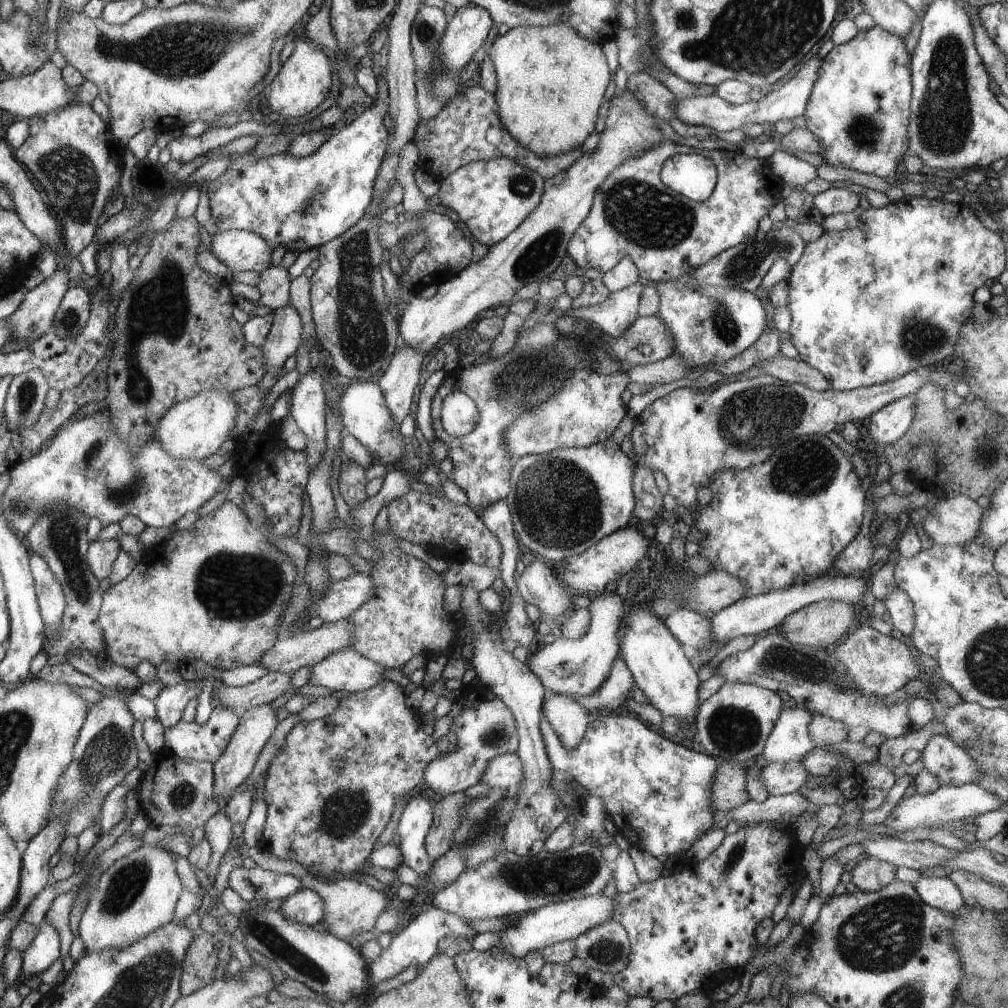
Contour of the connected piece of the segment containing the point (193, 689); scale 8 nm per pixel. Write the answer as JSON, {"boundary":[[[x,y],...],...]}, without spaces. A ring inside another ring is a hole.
{"boundary":[[[178,683],[171,687],[164,687],[154,700],[156,718],[165,729],[173,727],[181,721],[185,708],[192,698],[197,698],[202,692],[204,683],[189,685]]]}

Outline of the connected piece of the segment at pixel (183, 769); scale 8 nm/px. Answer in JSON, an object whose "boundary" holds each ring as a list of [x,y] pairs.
{"boundary":[[[162,746],[157,752],[156,760],[151,764],[149,770],[144,773],[136,789],[140,809],[145,812],[146,820],[152,827],[170,825],[193,831],[195,828],[204,826],[218,811],[222,810],[221,806],[213,797],[214,783],[213,764],[204,761],[192,761],[190,764],[186,764],[186,762],[182,762],[180,757],[177,757],[170,749]]]}

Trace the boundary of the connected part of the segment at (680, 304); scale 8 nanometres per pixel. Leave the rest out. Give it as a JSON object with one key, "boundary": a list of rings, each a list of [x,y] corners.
{"boundary":[[[680,280],[662,281],[655,283],[661,301],[659,311],[665,327],[673,334],[675,352],[682,355],[689,365],[699,366],[712,364],[712,362],[726,362],[739,356],[742,351],[752,347],[760,338],[767,325],[764,302],[755,293],[746,292],[739,288],[722,288],[721,286],[707,286],[703,289],[691,289]]]}

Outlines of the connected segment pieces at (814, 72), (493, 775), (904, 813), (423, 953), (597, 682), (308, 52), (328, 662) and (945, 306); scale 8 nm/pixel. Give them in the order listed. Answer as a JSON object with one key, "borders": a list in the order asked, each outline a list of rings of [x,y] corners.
{"borders":[[[[815,55],[802,66],[800,71],[790,82],[786,82],[782,88],[774,90],[763,96],[760,102],[742,103],[741,105],[733,105],[726,102],[718,95],[703,96],[689,96],[686,98],[675,100],[676,117],[682,120],[684,124],[693,124],[698,126],[706,126],[718,132],[726,132],[734,129],[739,129],[743,124],[756,124],[764,122],[778,122],[778,120],[791,120],[802,116],[806,112],[806,107],[812,92],[814,83],[819,77],[821,69],[822,58]]],[[[516,753],[500,755],[490,762],[482,783],[490,787],[513,790],[523,779],[523,774],[523,762]]],[[[976,783],[962,786],[940,785],[936,792],[927,795],[915,793],[909,797],[904,796],[891,814],[886,817],[883,824],[893,832],[905,832],[922,827],[936,828],[936,825],[942,822],[946,824],[957,820],[973,821],[979,814],[1000,810],[1003,804],[1003,800],[996,793]]],[[[429,905],[426,911],[418,914],[411,922],[406,922],[404,927],[393,935],[388,950],[382,950],[378,960],[369,963],[369,972],[372,986],[381,984],[382,982],[396,976],[408,966],[424,966],[438,952],[438,943],[444,937],[453,936],[472,941],[479,933],[471,928],[467,921],[452,913],[445,913],[436,907]]],[[[604,592],[592,597],[589,605],[590,626],[581,639],[555,640],[552,644],[542,644],[532,653],[526,664],[551,692],[582,696],[592,694],[603,685],[610,674],[612,663],[621,656],[619,649],[619,628],[626,614],[626,597],[614,592]]],[[[301,36],[295,41],[295,48],[290,57],[281,64],[279,72],[272,80],[270,92],[266,96],[268,106],[273,110],[273,117],[302,118],[318,108],[332,86],[332,68],[328,64],[326,54],[314,46],[314,42]]],[[[352,649],[333,652],[314,665],[310,684],[332,691],[368,691],[386,680],[386,668]]],[[[909,197],[901,201],[889,202],[883,208],[869,207],[866,210],[860,210],[859,220],[859,225],[843,231],[824,231],[817,240],[807,244],[803,255],[791,268],[791,273],[787,278],[789,289],[786,306],[791,312],[792,322],[786,334],[789,335],[789,340],[798,350],[799,358],[824,375],[826,380],[830,381],[830,389],[835,391],[851,391],[884,384],[910,371],[944,365],[952,357],[954,358],[961,328],[970,319],[973,319],[974,291],[984,286],[988,280],[998,280],[1000,274],[1006,269],[1007,263],[1006,238],[986,228],[980,218],[976,217],[973,209],[964,202],[958,204],[943,202],[940,198]]]]}

